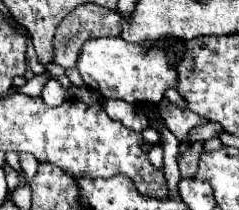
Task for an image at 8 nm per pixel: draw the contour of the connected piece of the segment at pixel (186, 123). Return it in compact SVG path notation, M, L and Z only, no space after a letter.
M162 100L158 110L160 110L160 116L164 118L168 130L180 140L180 144L192 144L190 142L190 130L194 126L200 125L201 121L206 121L205 118L198 116L190 110L176 108L168 100Z

